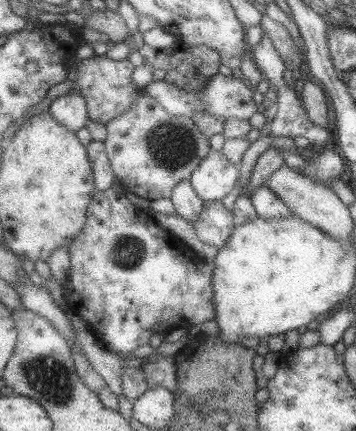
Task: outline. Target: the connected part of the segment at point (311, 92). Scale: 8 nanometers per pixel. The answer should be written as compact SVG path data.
M306 76L299 84L303 107L307 110L309 119L318 126L327 128L330 122L330 108L326 102L326 92L318 83L311 82Z

